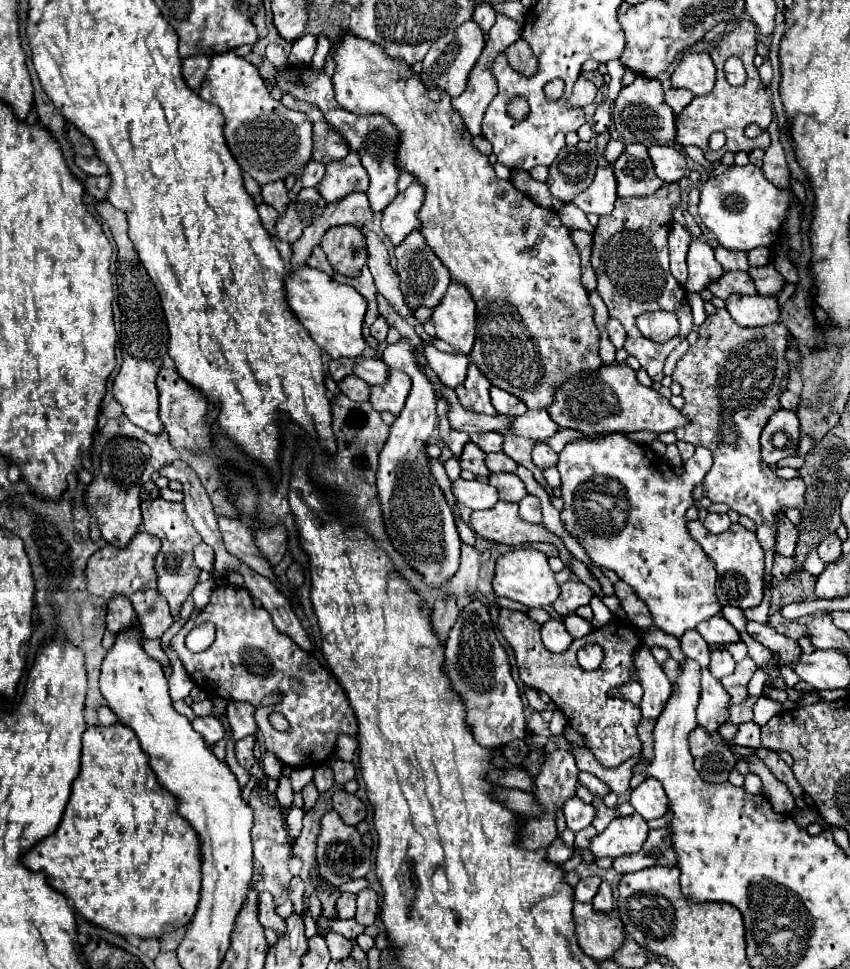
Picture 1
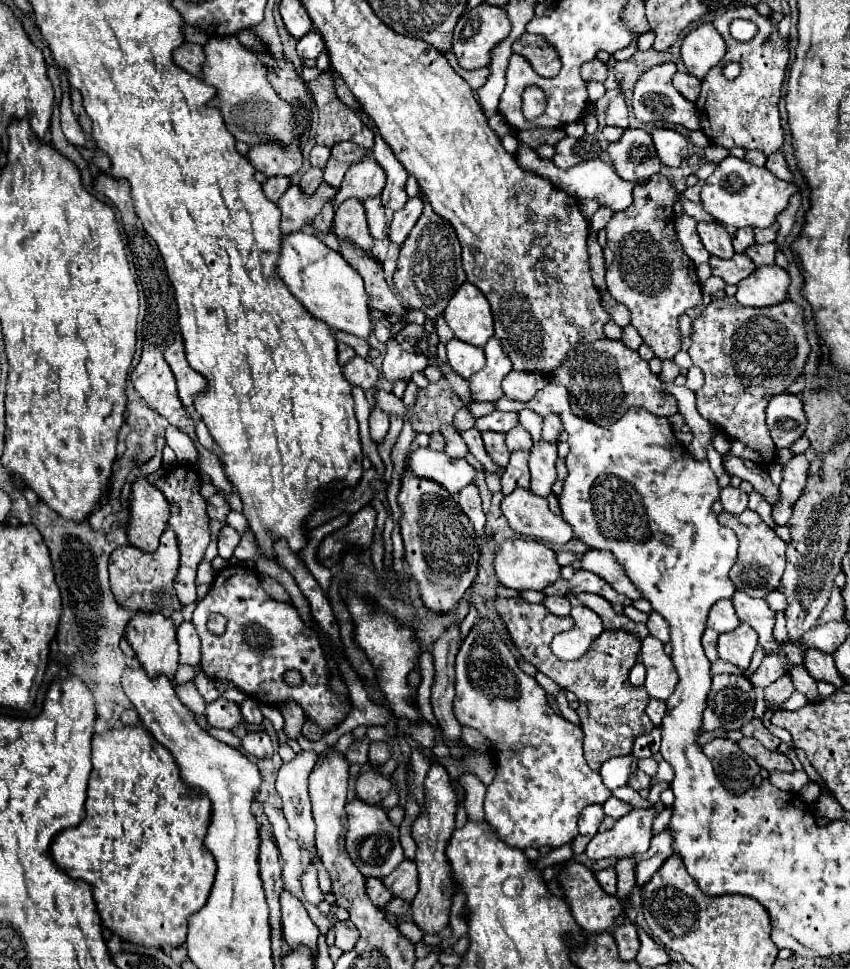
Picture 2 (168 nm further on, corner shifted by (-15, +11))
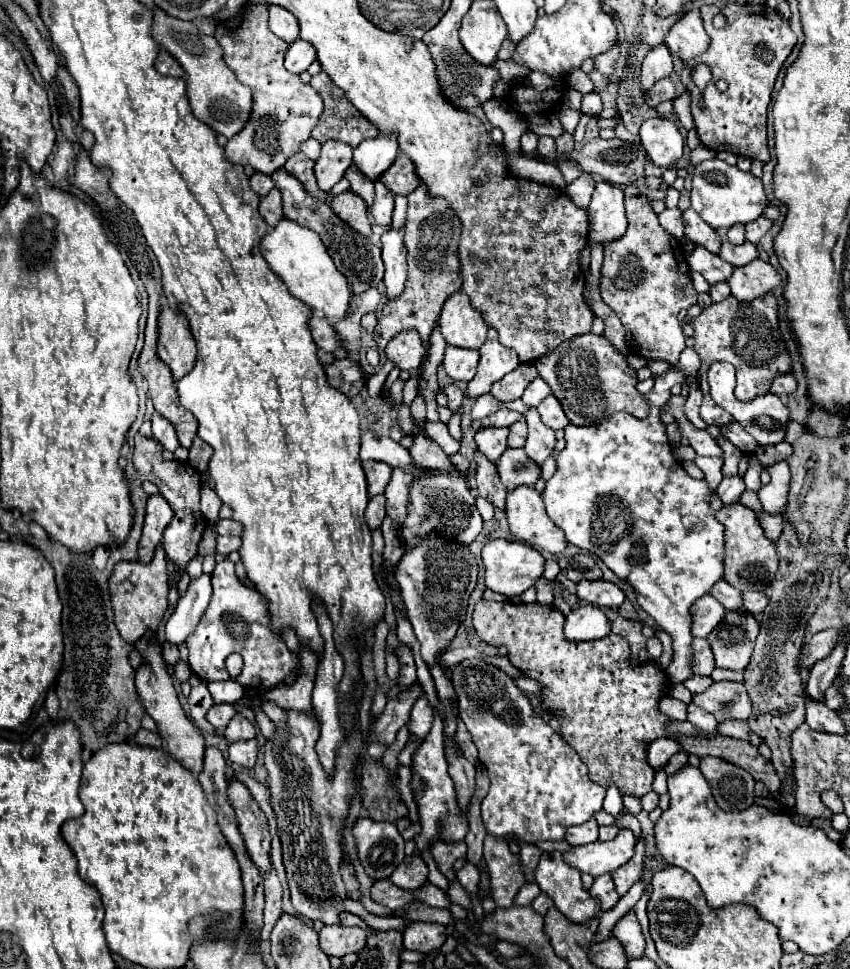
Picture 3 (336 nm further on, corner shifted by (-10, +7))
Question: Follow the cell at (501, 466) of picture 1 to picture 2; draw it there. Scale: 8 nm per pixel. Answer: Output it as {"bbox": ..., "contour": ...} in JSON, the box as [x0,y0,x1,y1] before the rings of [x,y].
{"bbox":[505,426,533,452],"contour":[[[515,426],[513,430],[509,430],[505,442],[507,442],[509,452],[515,452],[515,450],[531,450],[531,446],[533,446],[531,436],[529,436],[529,432],[523,426]]]}

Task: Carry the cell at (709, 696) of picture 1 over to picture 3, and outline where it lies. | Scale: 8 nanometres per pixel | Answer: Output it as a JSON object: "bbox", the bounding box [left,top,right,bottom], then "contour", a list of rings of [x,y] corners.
{"bbox":[692,682,750,722],"contour":[[[716,682],[706,692],[692,696],[692,702],[698,708],[714,714],[718,722],[728,718],[748,720],[750,716],[750,698],[746,696],[746,688],[742,682]]]}

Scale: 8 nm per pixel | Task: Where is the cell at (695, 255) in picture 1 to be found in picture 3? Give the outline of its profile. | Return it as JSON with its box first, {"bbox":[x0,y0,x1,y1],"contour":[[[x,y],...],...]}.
{"bbox":[682,210,720,254],"contour":[[[684,210],[682,212],[682,220],[684,220],[684,236],[688,240],[692,240],[694,244],[700,244],[704,248],[708,248],[714,254],[718,252],[718,248],[720,248],[718,234],[694,210]]]}

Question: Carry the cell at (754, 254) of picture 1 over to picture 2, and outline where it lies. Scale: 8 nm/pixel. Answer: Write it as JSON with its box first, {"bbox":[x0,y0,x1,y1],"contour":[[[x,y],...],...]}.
{"bbox":[755,224,779,244],"contour":[[[773,224],[773,228],[755,230],[755,240],[757,240],[757,244],[769,244],[769,242],[775,242],[777,232],[779,232],[779,224]]]}

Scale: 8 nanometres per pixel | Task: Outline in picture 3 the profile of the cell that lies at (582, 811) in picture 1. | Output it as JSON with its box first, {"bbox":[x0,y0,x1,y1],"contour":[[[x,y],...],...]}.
{"bbox":[564,818,598,846],"contour":[[[590,818],[584,824],[578,826],[570,826],[566,830],[566,838],[564,838],[570,846],[580,846],[580,844],[588,844],[588,842],[596,842],[598,840],[598,824],[594,818]]]}

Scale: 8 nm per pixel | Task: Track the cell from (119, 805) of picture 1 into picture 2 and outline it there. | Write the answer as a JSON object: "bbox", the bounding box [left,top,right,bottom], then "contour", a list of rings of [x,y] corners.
{"bbox":[51,726,215,948],"contour":[[[123,726],[121,730],[107,730],[103,734],[95,734],[93,736],[93,770],[89,776],[89,788],[87,788],[87,802],[85,802],[85,818],[81,820],[79,826],[71,828],[71,830],[63,830],[53,838],[51,844],[51,858],[55,860],[55,864],[59,864],[61,870],[65,870],[71,878],[79,878],[85,880],[87,884],[93,886],[93,900],[97,906],[97,912],[103,920],[103,924],[117,932],[123,940],[135,942],[135,944],[143,944],[143,946],[155,946],[155,948],[165,948],[165,946],[181,946],[187,938],[187,924],[189,924],[189,916],[195,914],[195,910],[201,910],[209,898],[211,886],[213,886],[213,878],[215,878],[215,858],[211,856],[211,852],[205,848],[203,838],[207,834],[207,824],[209,824],[209,816],[211,816],[211,802],[209,800],[193,800],[193,792],[181,782],[177,768],[175,768],[175,760],[173,756],[159,746],[159,742],[141,726]]]}

